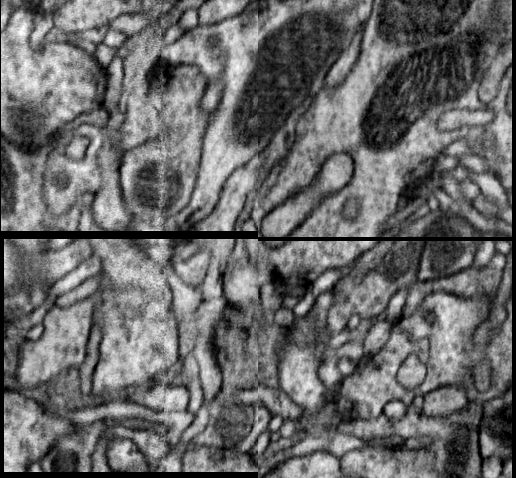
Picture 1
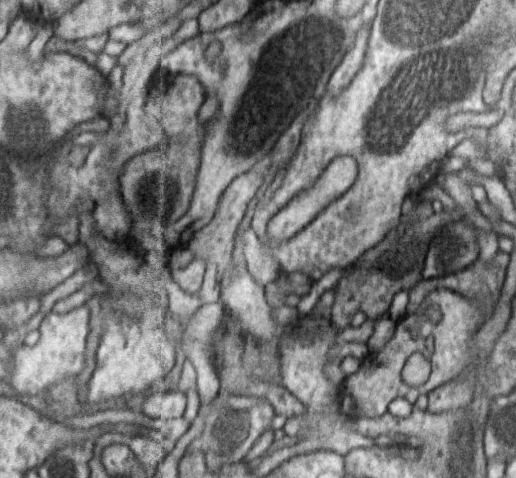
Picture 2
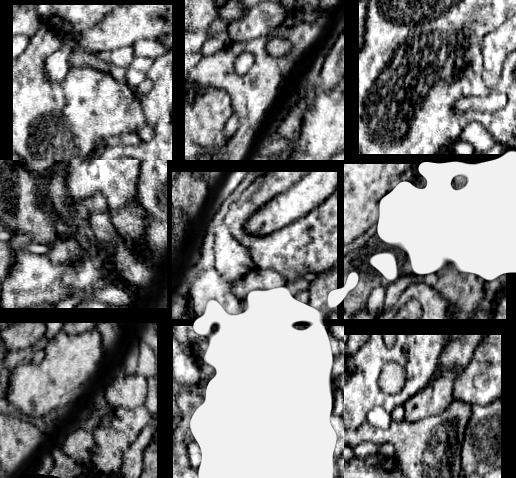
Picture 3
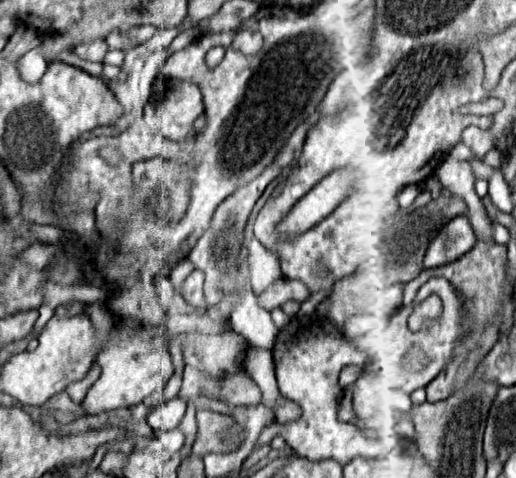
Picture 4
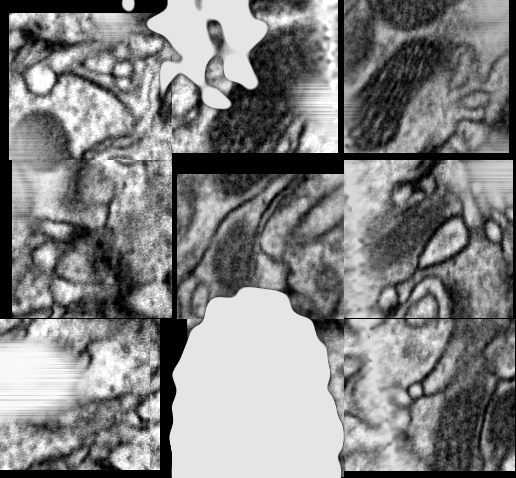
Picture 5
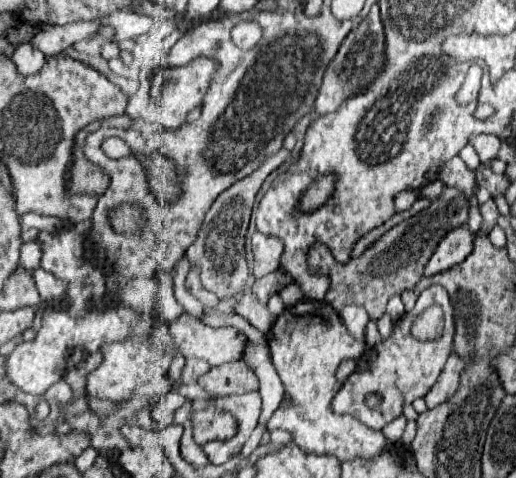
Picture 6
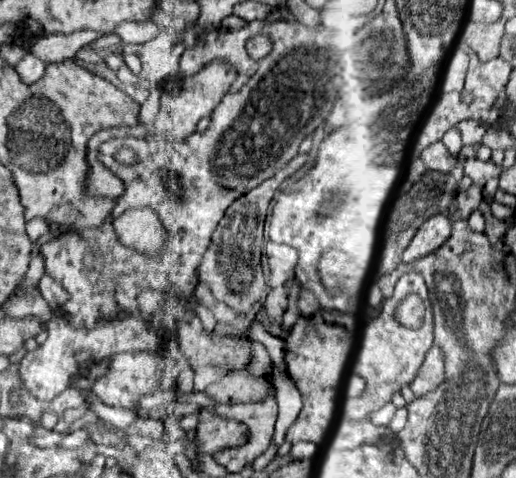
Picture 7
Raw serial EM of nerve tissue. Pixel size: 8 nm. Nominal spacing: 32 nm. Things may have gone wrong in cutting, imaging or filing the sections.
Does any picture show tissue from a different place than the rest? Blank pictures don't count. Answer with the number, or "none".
none

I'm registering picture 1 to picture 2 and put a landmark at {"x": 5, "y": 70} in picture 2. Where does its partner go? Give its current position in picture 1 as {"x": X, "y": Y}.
{"x": 5, "y": 61}

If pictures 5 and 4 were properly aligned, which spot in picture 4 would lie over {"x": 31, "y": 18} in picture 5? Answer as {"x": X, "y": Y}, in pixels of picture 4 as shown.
{"x": 21, "y": 6}

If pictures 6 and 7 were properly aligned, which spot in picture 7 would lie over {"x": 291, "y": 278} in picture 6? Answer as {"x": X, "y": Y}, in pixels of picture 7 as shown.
{"x": 307, "y": 290}

